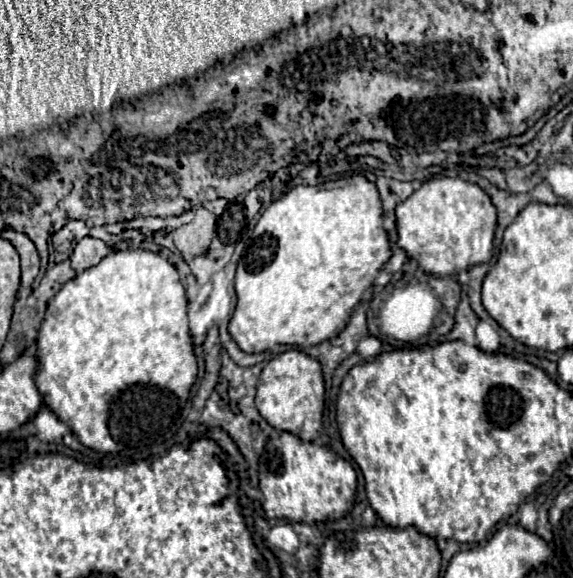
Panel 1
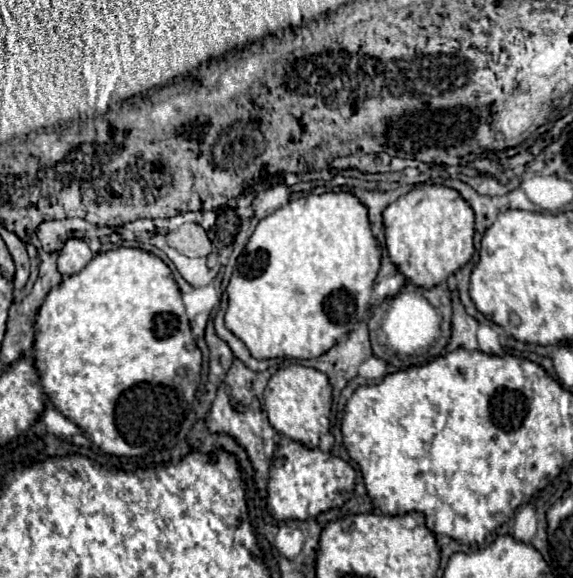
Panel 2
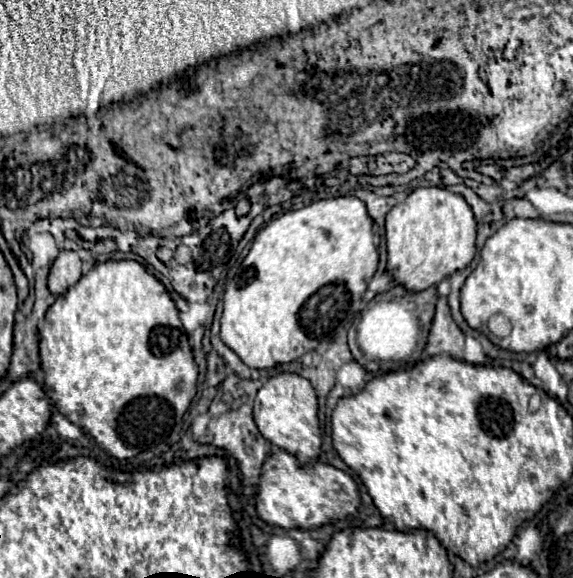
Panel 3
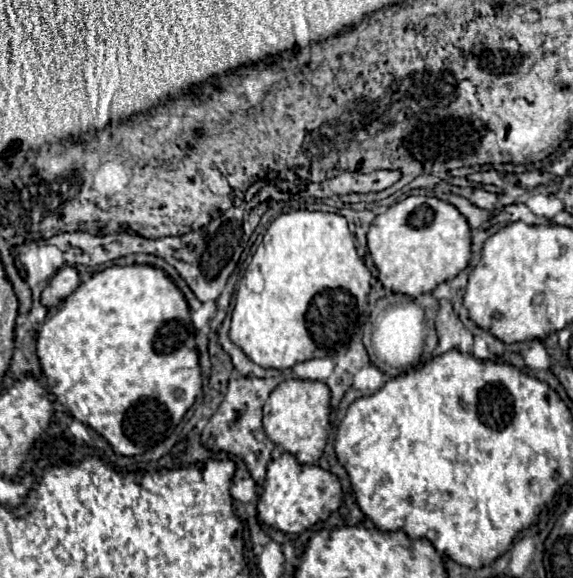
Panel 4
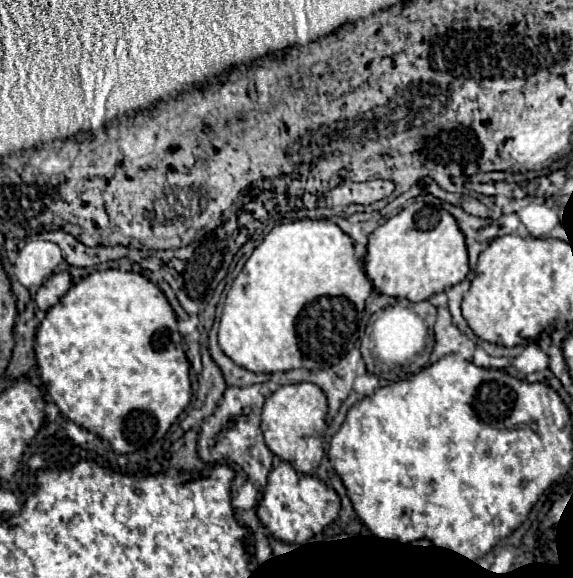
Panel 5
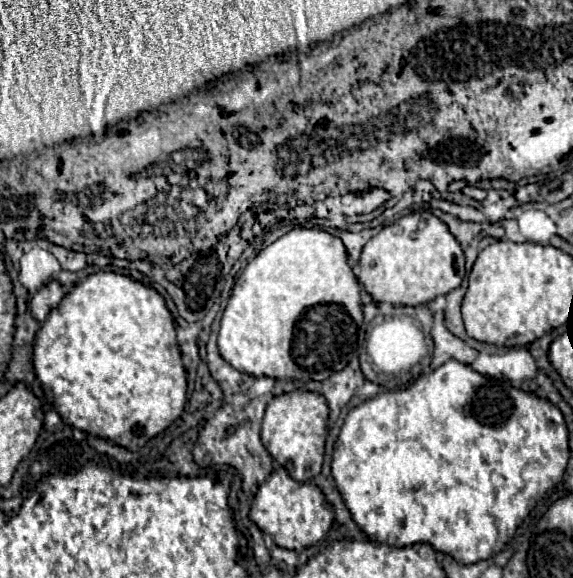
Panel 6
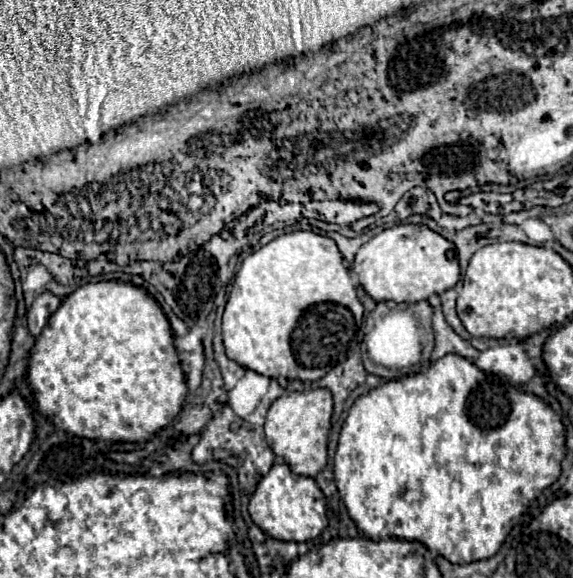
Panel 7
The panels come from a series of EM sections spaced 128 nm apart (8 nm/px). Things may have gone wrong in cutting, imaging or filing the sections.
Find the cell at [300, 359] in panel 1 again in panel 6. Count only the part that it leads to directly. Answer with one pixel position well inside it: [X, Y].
[295, 425]

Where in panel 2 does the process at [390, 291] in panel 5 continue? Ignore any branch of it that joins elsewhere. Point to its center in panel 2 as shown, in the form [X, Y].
[427, 234]

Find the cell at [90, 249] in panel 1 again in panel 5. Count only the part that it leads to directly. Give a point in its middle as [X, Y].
[53, 291]

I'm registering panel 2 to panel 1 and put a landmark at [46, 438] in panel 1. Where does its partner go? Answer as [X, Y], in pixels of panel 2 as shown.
[55, 434]

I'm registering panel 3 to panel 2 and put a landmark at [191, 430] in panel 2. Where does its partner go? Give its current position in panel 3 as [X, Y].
[184, 433]

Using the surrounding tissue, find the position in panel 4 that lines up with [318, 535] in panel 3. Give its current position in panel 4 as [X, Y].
[305, 532]

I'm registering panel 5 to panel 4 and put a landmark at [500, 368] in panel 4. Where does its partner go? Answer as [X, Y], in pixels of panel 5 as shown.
[502, 367]

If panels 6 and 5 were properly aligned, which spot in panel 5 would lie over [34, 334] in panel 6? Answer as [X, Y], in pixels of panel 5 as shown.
[34, 334]

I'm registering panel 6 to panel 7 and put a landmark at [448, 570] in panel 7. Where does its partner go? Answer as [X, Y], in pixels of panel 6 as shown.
[452, 573]

